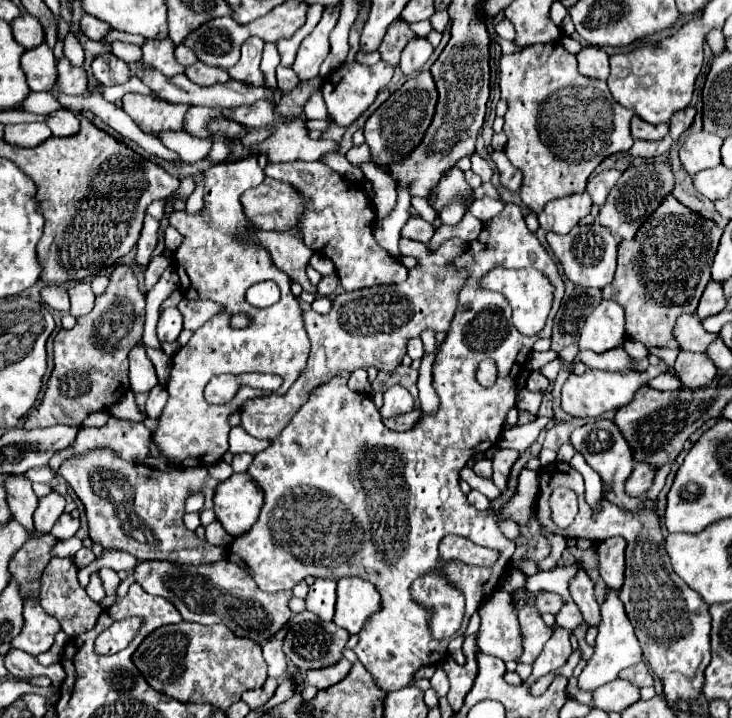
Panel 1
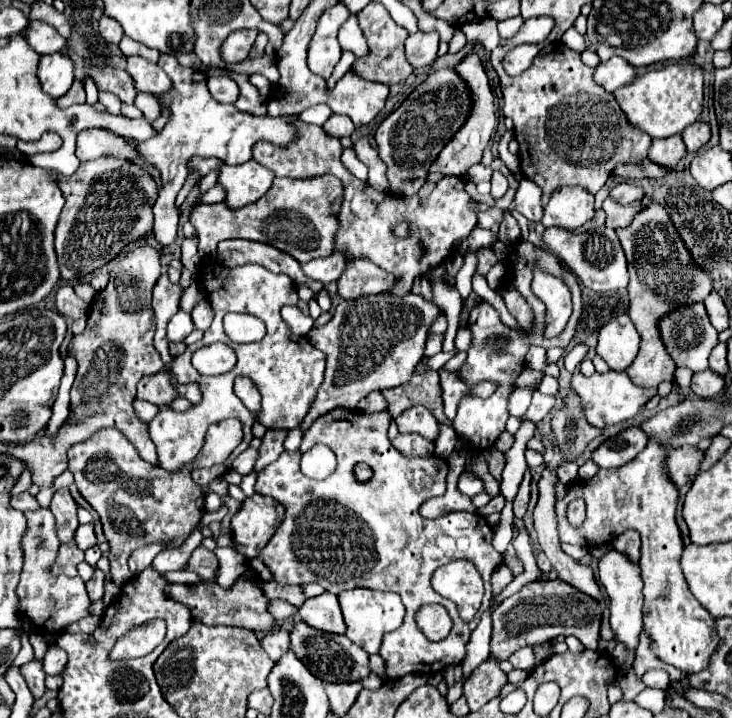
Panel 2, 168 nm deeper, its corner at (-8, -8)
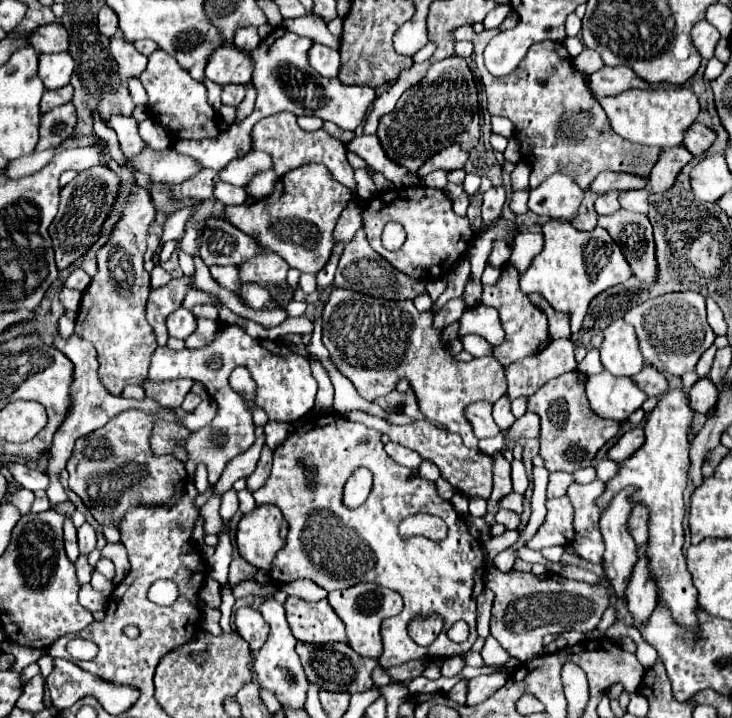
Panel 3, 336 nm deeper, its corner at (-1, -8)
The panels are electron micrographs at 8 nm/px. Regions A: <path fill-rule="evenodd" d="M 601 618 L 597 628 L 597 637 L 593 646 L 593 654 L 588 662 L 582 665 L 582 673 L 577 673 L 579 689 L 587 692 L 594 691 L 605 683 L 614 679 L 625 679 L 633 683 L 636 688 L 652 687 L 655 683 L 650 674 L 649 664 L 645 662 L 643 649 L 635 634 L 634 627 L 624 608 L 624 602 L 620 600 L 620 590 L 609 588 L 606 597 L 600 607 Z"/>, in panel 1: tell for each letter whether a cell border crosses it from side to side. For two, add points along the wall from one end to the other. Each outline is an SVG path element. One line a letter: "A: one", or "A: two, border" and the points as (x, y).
A: two, border (644, 662), (640, 661), (632, 666), (627, 666), (617, 675), (618, 677)

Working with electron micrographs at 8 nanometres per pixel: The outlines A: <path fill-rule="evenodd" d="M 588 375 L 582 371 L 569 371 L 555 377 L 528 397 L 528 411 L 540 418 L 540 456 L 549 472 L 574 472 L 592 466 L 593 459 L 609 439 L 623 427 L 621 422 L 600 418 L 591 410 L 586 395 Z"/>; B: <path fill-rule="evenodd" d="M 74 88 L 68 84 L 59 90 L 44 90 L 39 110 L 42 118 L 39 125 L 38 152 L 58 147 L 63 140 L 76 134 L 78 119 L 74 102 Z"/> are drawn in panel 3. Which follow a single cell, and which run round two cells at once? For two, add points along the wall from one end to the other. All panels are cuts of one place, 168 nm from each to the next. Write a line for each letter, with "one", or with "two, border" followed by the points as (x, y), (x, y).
A: one
B: two, border (70, 101), (51, 108), (42, 114)

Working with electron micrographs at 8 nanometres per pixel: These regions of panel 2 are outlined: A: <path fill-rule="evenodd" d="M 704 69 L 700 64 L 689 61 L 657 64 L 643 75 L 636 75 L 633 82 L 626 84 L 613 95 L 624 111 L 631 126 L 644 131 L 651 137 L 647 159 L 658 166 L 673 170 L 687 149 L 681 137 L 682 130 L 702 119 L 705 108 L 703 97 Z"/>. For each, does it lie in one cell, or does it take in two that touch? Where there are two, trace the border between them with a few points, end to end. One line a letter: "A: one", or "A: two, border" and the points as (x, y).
A: two, border (680, 134), (672, 134), (666, 138), (651, 138)

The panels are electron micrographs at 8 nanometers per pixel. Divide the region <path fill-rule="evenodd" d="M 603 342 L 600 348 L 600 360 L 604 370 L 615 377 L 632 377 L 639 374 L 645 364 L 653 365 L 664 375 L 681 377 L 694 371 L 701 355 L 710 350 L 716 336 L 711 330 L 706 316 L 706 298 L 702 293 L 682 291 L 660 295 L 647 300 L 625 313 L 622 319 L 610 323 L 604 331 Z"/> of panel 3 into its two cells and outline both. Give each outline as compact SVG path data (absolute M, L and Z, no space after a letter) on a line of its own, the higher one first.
M695 291L660 295L633 307L622 319L635 328L646 364L668 376L681 377L694 371L701 355L710 350L716 339L707 322L706 298Z
M624 319L610 323L604 331L600 360L604 370L615 377L632 377L645 367L640 343L633 326Z

